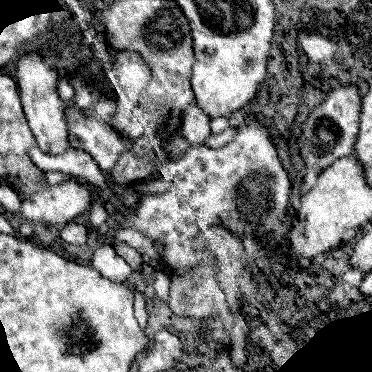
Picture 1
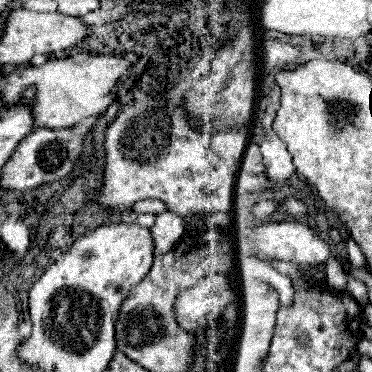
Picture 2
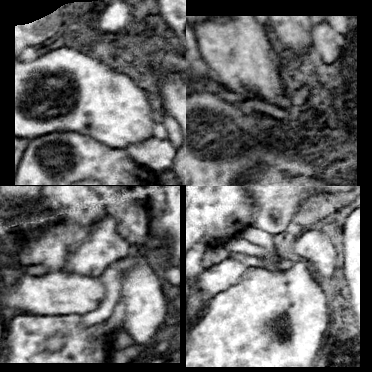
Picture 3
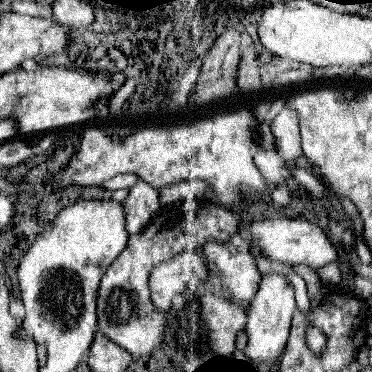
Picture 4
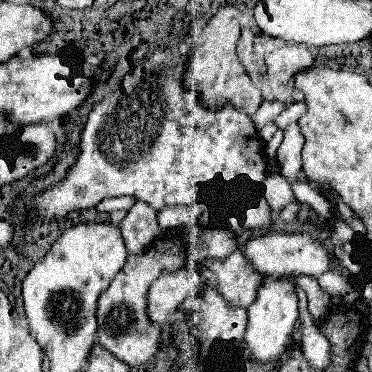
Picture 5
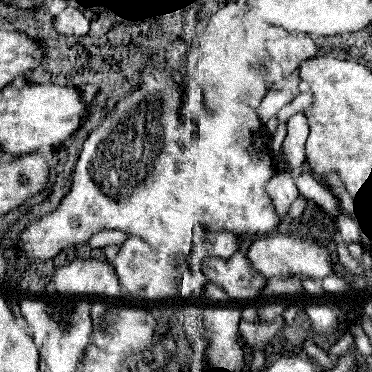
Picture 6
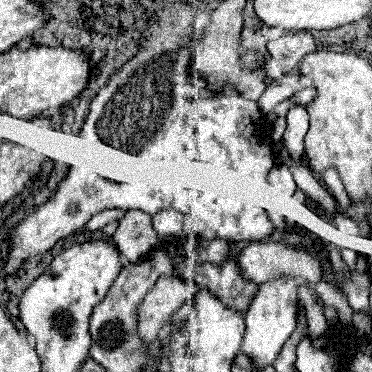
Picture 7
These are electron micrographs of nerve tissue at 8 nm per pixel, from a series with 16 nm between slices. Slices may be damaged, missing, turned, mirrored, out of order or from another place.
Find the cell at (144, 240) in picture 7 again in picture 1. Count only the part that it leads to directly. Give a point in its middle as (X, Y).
(194, 126)

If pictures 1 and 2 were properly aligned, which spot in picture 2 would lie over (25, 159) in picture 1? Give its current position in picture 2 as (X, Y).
(297, 296)

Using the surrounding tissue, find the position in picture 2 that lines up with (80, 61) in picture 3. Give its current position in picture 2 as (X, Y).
(49, 280)

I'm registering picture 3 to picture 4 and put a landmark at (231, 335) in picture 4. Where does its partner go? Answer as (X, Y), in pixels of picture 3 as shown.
(38, 259)

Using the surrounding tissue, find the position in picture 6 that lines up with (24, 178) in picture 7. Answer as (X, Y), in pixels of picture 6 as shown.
(25, 191)

